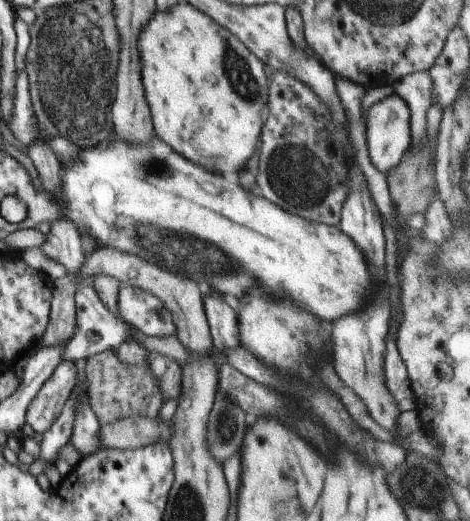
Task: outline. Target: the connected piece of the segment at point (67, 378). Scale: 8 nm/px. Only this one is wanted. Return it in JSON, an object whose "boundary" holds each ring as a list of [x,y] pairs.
{"boundary":[[[61,360],[49,379],[39,388],[24,413],[25,428],[42,434],[56,420],[68,395],[73,391],[78,376],[78,362]]]}

